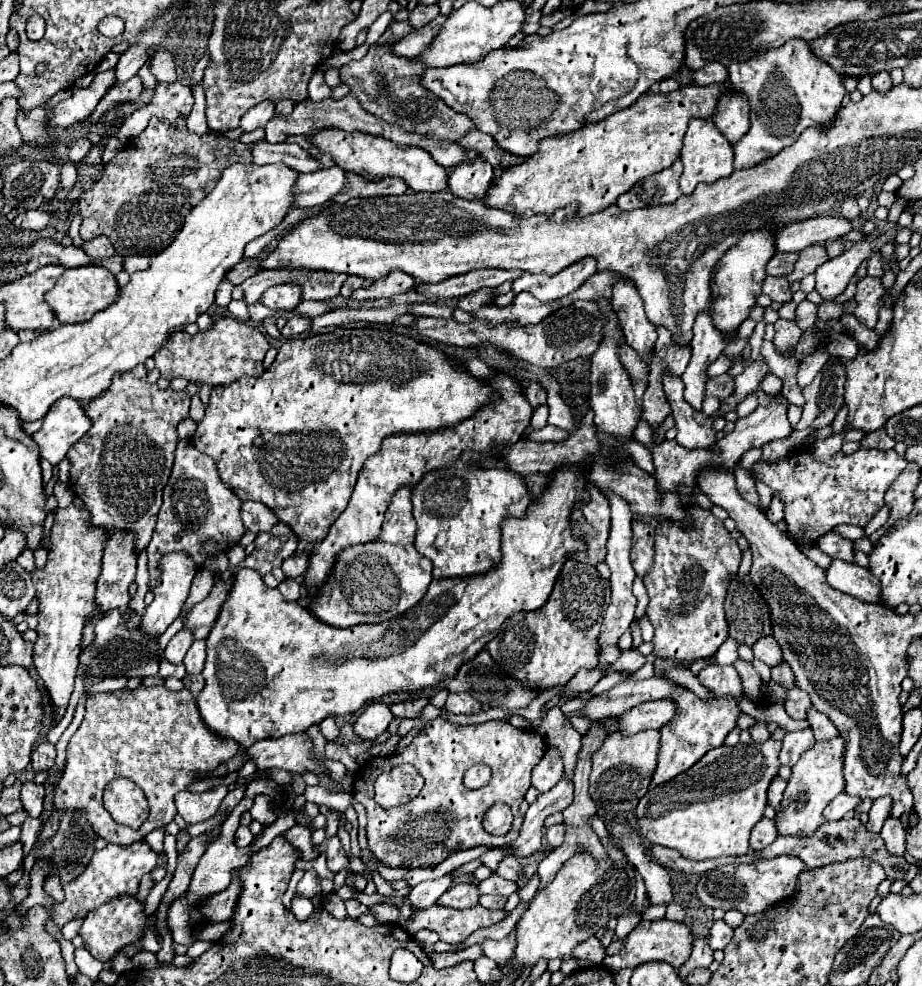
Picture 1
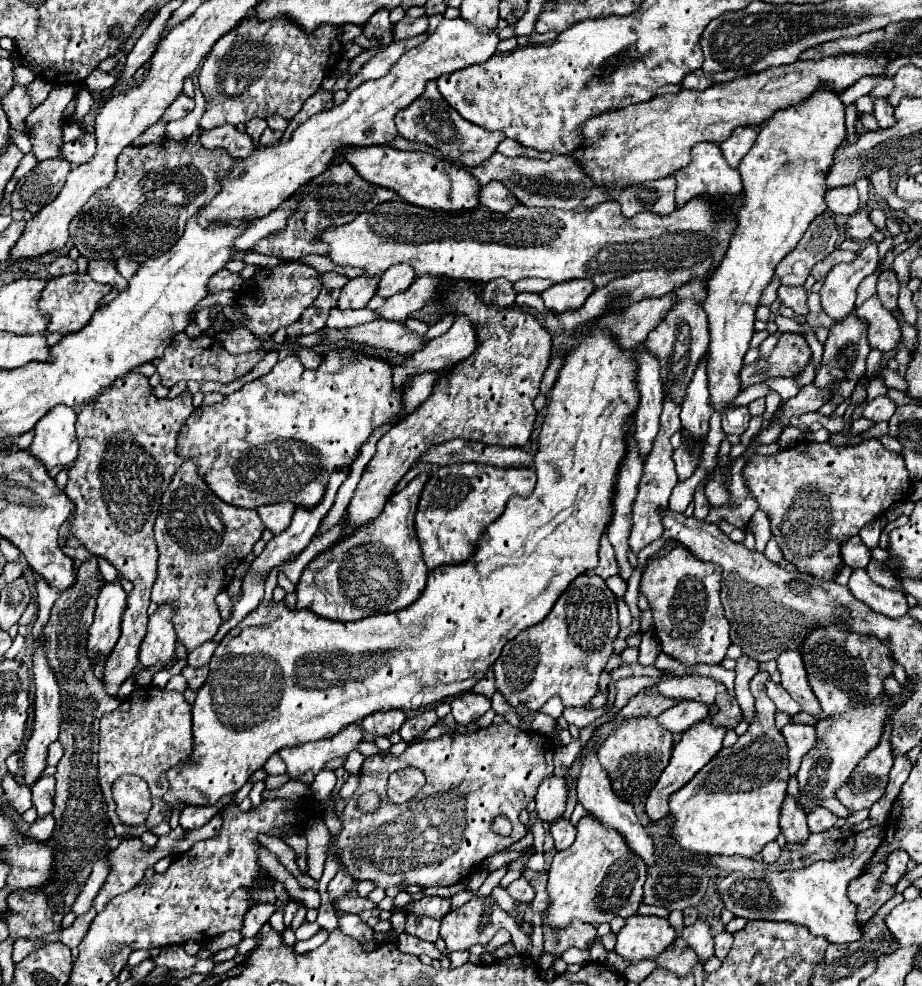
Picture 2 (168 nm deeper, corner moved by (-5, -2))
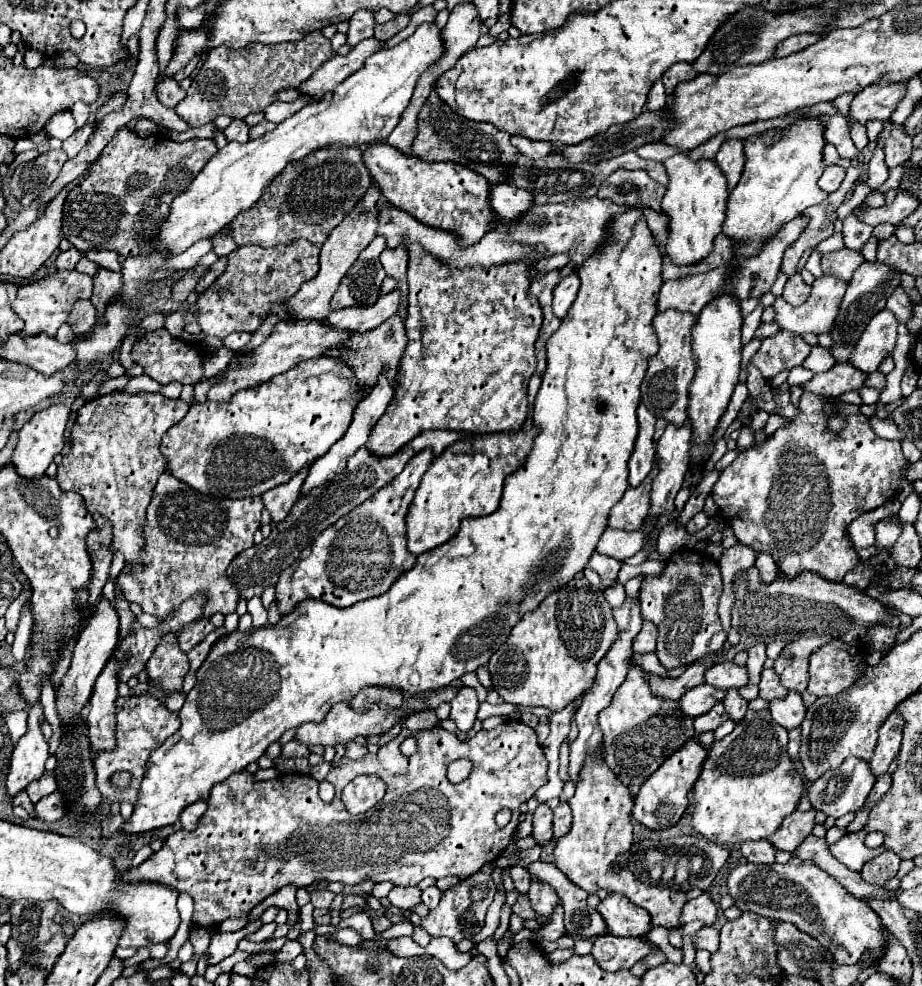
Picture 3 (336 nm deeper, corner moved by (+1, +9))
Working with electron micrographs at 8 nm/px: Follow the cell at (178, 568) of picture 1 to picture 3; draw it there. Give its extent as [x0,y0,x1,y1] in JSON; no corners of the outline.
[147,635,189,697]

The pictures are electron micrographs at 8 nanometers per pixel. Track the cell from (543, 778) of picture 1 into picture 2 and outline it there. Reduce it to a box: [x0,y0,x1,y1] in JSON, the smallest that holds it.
[537,776,567,820]

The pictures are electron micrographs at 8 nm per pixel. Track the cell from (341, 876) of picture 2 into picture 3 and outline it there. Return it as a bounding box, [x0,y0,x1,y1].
[311,887,335,909]

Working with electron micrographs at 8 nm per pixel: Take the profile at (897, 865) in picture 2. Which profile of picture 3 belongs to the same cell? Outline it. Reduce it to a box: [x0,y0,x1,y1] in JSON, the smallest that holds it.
[861,851,901,887]

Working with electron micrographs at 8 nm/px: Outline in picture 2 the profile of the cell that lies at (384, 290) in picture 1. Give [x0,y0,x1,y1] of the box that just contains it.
[376,263,415,299]

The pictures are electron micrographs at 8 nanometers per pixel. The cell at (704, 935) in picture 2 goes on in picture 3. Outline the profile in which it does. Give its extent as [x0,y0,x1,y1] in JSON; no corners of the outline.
[681,893,717,925]

